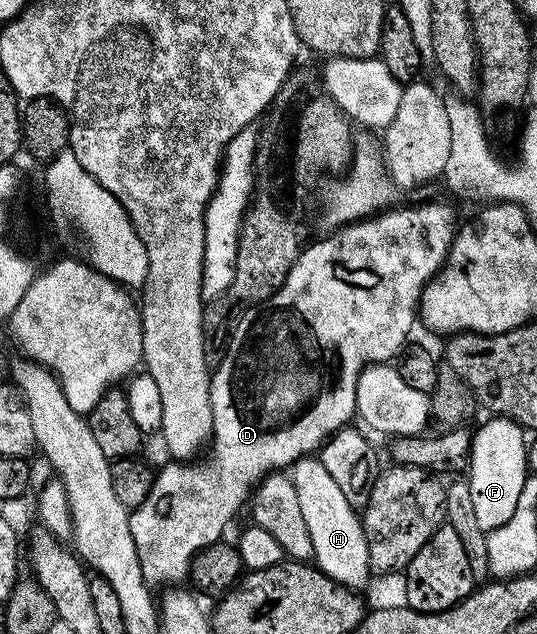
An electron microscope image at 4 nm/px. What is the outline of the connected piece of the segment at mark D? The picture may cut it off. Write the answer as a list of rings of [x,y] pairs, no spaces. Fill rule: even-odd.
[[[419,203],[416,207],[403,207],[400,211],[395,210],[384,209],[374,217],[361,219],[357,223],[348,223],[327,233],[331,235],[317,240],[315,244],[312,242],[310,245],[304,246],[303,250],[299,252],[293,269],[289,269],[283,287],[277,289],[277,293],[270,295],[264,303],[258,303],[255,307],[245,311],[234,324],[229,335],[229,342],[225,347],[227,356],[220,361],[219,368],[214,368],[211,376],[211,438],[209,448],[211,447],[212,453],[215,454],[215,460],[212,461],[211,467],[190,467],[192,464],[187,461],[167,461],[163,468],[158,468],[153,481],[153,489],[149,489],[149,497],[145,497],[145,501],[141,501],[141,505],[130,512],[133,545],[137,549],[139,564],[148,584],[182,584],[179,582],[183,578],[186,580],[191,574],[192,559],[204,547],[220,542],[224,538],[223,530],[226,529],[231,514],[243,502],[243,506],[248,502],[253,486],[258,484],[264,475],[278,472],[280,469],[290,468],[304,456],[310,456],[312,453],[318,452],[336,431],[348,426],[356,418],[357,381],[359,375],[363,372],[363,368],[377,363],[390,364],[399,352],[408,346],[409,338],[407,339],[407,334],[410,333],[411,326],[417,323],[419,299],[423,295],[423,290],[427,287],[427,282],[447,262],[451,242],[455,239],[457,222],[455,223],[454,209],[447,203]]]

